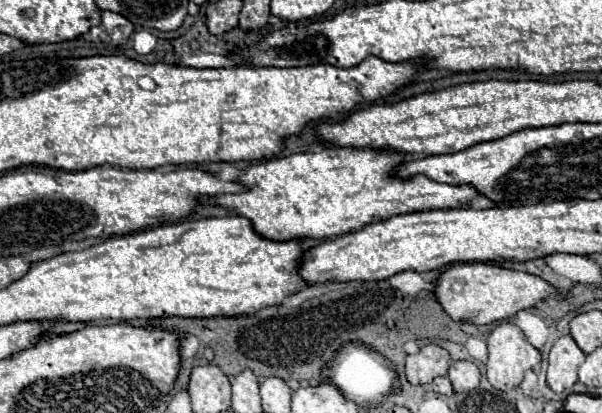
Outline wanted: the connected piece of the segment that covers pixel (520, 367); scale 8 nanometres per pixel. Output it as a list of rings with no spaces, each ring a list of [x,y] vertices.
[[[500,323],[488,337],[488,381],[500,391],[520,385],[524,373],[538,367],[540,351],[528,343],[514,323]]]

